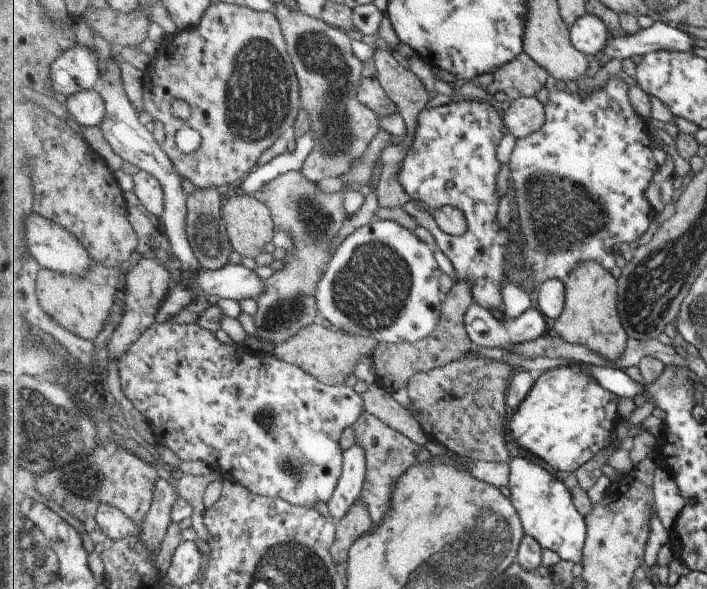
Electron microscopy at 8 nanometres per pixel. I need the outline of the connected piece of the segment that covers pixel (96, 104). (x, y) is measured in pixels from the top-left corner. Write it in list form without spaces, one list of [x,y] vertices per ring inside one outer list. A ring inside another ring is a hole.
[[[98,89],[81,91],[67,98],[72,118],[83,126],[97,126],[106,119],[106,104]]]

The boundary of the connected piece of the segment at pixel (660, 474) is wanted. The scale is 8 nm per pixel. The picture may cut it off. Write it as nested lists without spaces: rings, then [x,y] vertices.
[[[661,466],[656,470],[654,491],[656,512],[664,522],[665,528],[671,532],[677,517],[687,504],[675,477]]]

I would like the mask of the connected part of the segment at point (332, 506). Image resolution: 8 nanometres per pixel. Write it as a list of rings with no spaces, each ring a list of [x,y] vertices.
[[[357,443],[344,451],[344,465],[342,477],[339,479],[335,494],[332,494],[331,502],[327,508],[335,522],[341,520],[360,498],[368,471],[368,462],[364,446]]]

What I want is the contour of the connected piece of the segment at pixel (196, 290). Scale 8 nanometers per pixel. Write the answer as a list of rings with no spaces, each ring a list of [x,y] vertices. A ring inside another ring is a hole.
[[[227,263],[220,269],[206,269],[201,264],[190,272],[187,277],[181,272],[182,281],[180,283],[171,284],[170,292],[166,294],[165,301],[159,307],[156,314],[157,323],[166,323],[167,321],[173,321],[171,318],[175,318],[181,310],[185,310],[191,302],[195,302],[197,296],[215,296],[221,299],[233,299],[240,301],[246,298],[259,298],[261,293],[266,292],[266,282],[261,280],[253,270],[245,268],[241,264]]]

